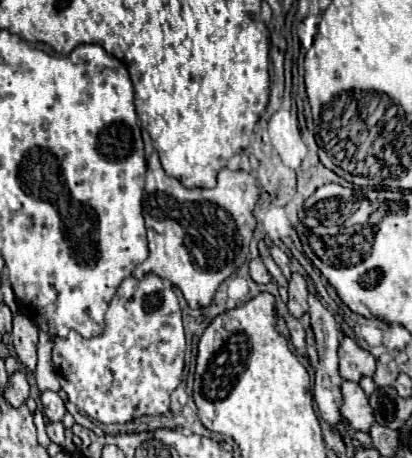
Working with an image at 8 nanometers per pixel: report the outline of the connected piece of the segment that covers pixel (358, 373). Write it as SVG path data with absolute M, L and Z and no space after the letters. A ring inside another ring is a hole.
M344 337L340 341L340 375L348 381L360 381L366 375L372 375L376 371L376 361L370 355L370 351L358 347L358 343L350 337Z

